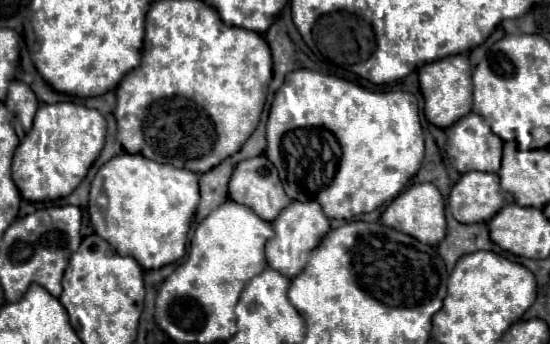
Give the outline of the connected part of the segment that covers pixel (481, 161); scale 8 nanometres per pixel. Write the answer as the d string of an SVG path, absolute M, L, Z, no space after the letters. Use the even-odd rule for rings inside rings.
M466 114L446 130L446 154L460 172L498 172L504 142L488 128L480 114Z

